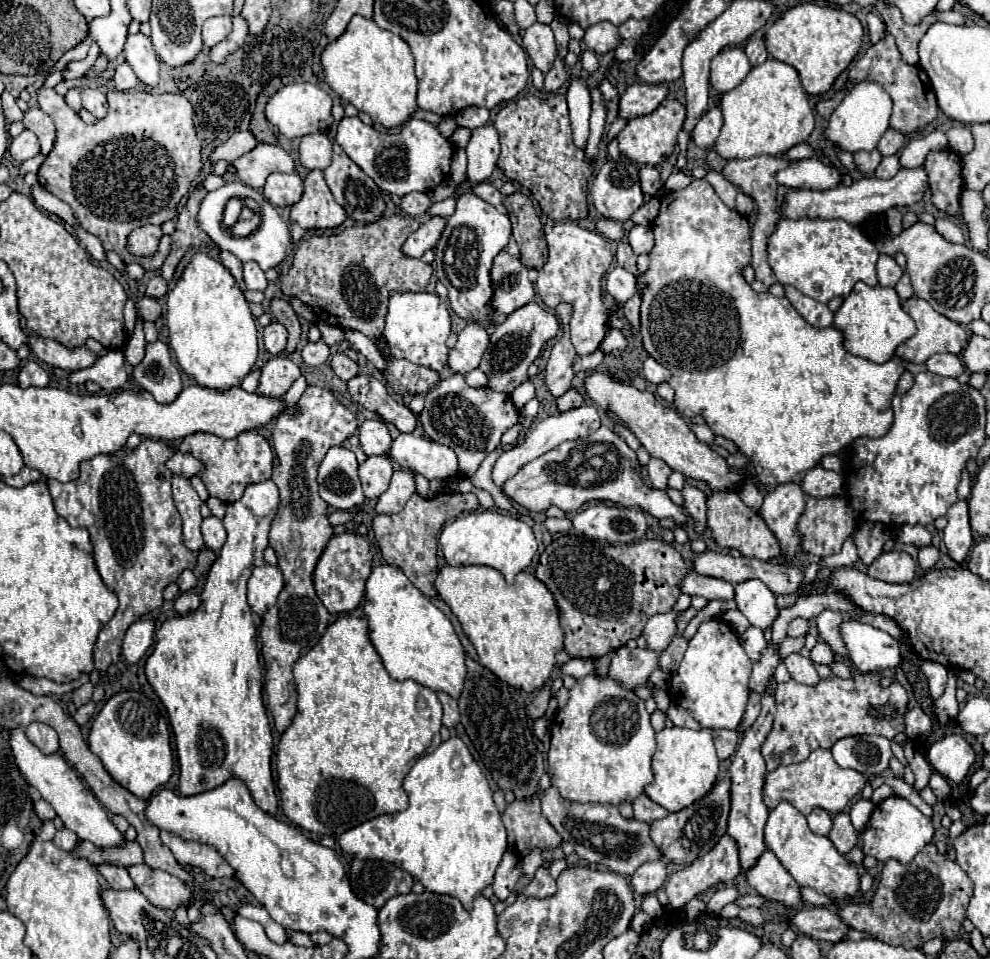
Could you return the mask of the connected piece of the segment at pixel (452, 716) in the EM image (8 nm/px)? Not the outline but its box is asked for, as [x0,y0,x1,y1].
[438,692,460,730]

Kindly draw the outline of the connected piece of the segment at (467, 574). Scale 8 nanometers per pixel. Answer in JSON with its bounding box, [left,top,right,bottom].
[434,566,562,692]

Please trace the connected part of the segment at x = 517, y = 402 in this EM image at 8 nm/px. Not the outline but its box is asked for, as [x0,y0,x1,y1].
[512,380,534,422]

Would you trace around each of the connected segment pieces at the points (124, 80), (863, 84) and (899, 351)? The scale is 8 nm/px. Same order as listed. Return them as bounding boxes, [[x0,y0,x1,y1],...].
[[114,62,138,90],[826,80,892,152],[896,298,968,364]]

